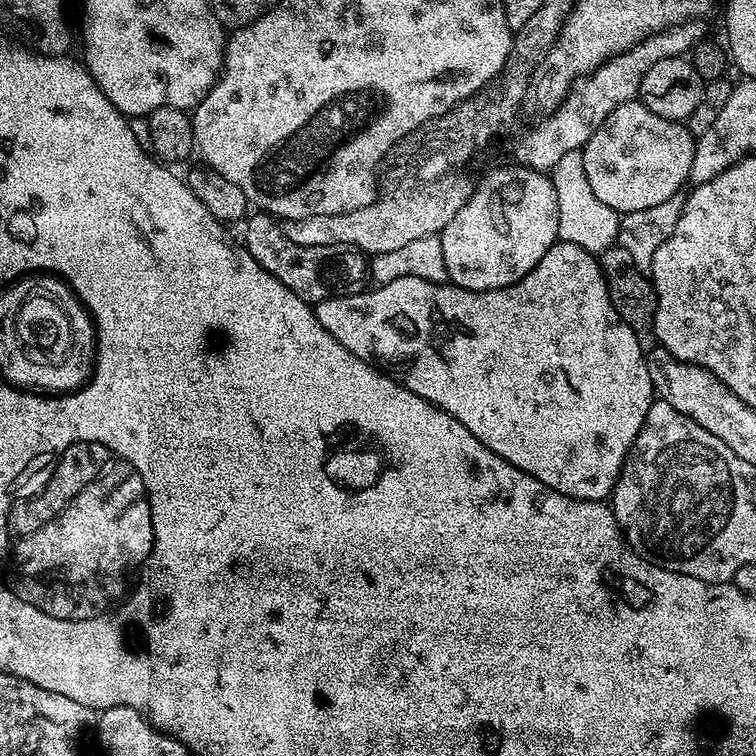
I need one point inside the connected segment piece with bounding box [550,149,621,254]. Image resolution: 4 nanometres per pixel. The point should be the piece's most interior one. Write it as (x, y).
(584, 220)

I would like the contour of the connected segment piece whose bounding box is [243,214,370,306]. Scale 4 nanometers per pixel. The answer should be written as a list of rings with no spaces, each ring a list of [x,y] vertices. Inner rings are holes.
[[[252,214],[247,217],[248,229],[244,232],[243,247],[271,276],[278,278],[282,286],[294,290],[298,298],[315,306],[335,296],[356,296],[369,287],[370,260],[359,248],[349,248],[347,244],[338,246],[298,246],[298,242],[290,242],[282,234],[277,221],[267,214]]]

